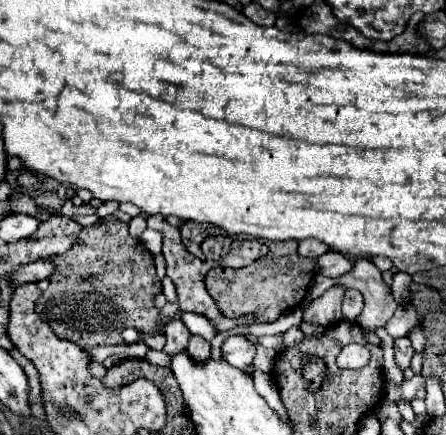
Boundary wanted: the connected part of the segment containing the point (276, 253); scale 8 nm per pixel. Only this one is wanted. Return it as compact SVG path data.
M270 242L270 252L266 258L254 264L234 270L214 266L206 274L206 290L214 298L216 306L226 318L240 318L244 314L256 314L258 322L274 322L278 316L302 302L308 286L314 280L316 260L298 254L298 242Z

